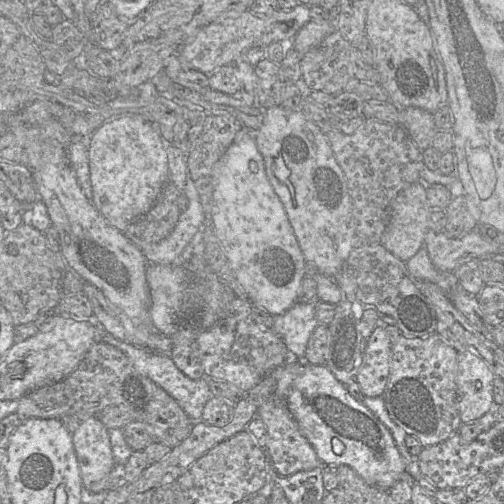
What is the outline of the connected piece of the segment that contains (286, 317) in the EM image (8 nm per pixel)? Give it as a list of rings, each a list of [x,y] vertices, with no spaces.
[[[315,302],[297,303],[274,316],[273,330],[281,337],[292,358],[304,359],[309,338],[318,326],[314,313]]]

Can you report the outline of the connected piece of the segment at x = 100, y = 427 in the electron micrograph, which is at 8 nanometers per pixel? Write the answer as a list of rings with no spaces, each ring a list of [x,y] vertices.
[[[93,416],[80,423],[72,439],[85,491],[109,492],[109,474],[116,462],[108,429]]]

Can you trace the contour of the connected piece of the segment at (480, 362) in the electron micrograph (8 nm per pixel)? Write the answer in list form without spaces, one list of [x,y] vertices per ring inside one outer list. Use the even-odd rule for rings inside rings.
[[[469,351],[458,352],[457,363],[461,422],[474,423],[492,408],[495,374],[482,358]]]

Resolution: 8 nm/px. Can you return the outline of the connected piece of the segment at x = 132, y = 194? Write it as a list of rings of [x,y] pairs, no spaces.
[[[124,115],[124,116],[115,117],[101,124],[89,136],[87,151],[88,151],[88,159],[89,159],[89,170],[90,170],[90,180],[91,180],[91,186],[92,186],[93,205],[103,215],[103,217],[107,220],[107,222],[111,226],[123,232],[134,220],[136,220],[140,216],[143,216],[152,208],[152,206],[158,199],[163,187],[165,186],[166,183],[169,182],[169,167],[168,167],[168,159],[167,159],[167,153],[166,153],[166,143],[162,139],[159,133],[159,125],[156,121],[150,122],[136,115]]]

